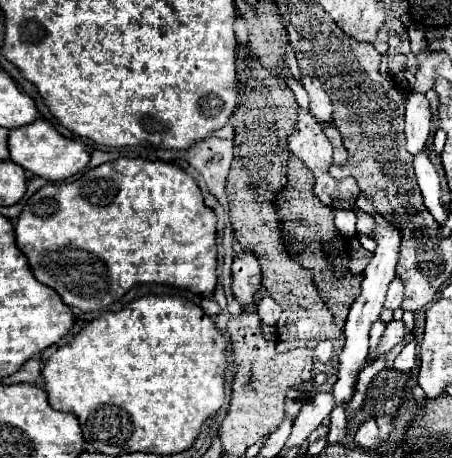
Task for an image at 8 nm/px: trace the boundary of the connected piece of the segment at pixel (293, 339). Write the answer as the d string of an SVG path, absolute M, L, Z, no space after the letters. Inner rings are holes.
M238 44L236 50L236 80L238 80L238 104L230 118L234 126L234 160L230 174L226 178L226 194L230 204L230 222L236 232L236 240L254 250L262 268L262 286L280 304L282 314L276 324L278 330L277 350L308 347L313 349L320 340L332 340L334 352L327 364L314 359L314 371L323 371L327 380L322 391L332 392L338 371L337 356L344 346L344 334L334 326L334 316L326 304L320 300L316 286L312 284L312 274L300 268L298 260L290 256L284 248L282 230L278 226L278 214L274 208L274 194L286 186L286 164L288 164L288 134L296 124L296 98L292 90L270 70L260 64L260 60Z

